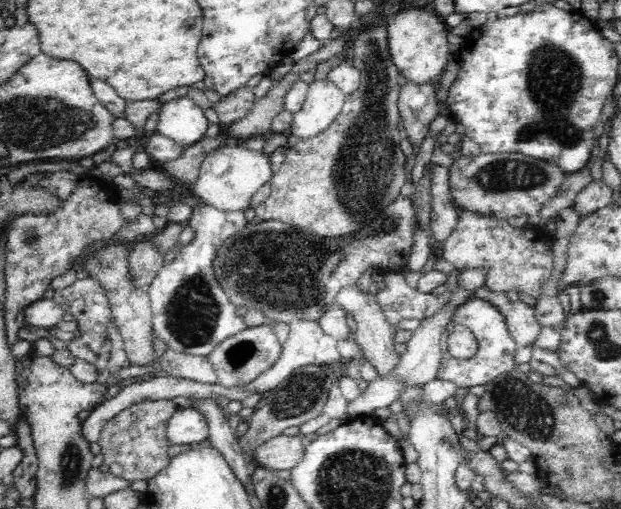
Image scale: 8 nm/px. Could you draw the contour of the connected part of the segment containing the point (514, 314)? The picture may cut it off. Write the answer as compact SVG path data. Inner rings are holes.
M512 296L509 306L504 309L506 325L517 346L530 346L540 334L534 307Z

